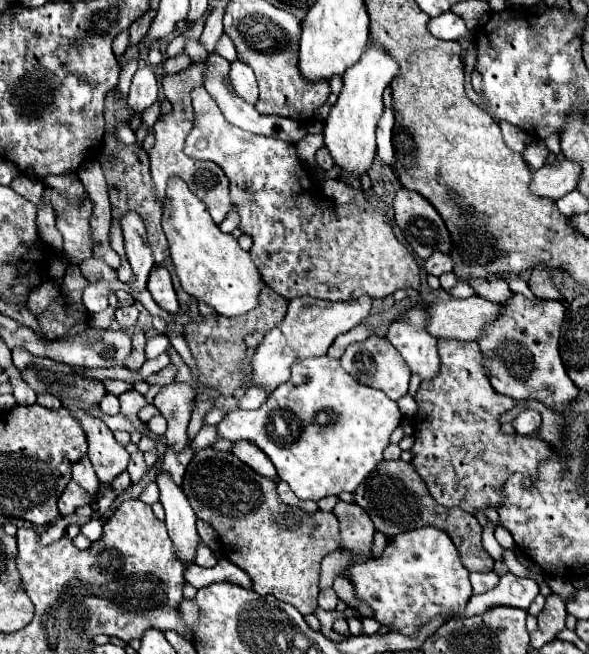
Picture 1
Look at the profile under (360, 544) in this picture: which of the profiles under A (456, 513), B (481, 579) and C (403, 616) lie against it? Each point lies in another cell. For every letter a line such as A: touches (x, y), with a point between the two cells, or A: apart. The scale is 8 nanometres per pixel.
A: touches (367, 514)
B: apart
C: touches (360, 561)

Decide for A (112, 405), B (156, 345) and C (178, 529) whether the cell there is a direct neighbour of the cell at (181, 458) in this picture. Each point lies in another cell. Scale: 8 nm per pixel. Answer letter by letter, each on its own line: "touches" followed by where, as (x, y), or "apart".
A: apart
B: apart
C: touches (171, 479)

